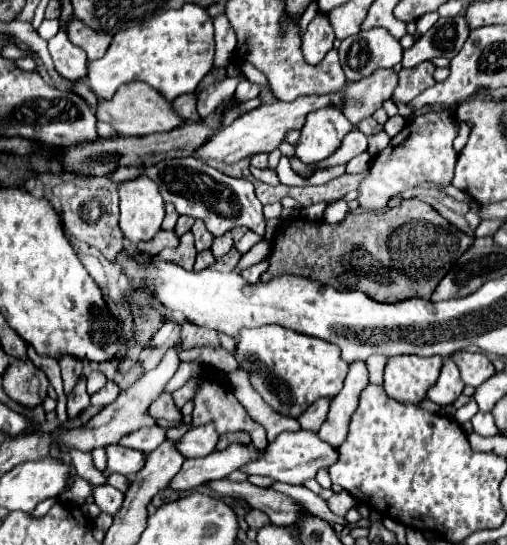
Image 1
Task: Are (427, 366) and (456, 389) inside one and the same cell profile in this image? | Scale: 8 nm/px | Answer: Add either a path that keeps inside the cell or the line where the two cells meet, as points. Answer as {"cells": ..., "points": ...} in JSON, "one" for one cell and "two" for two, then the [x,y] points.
{"cells":"two","points":[[425,400],[428,389],[438,380],[446,359]]}

